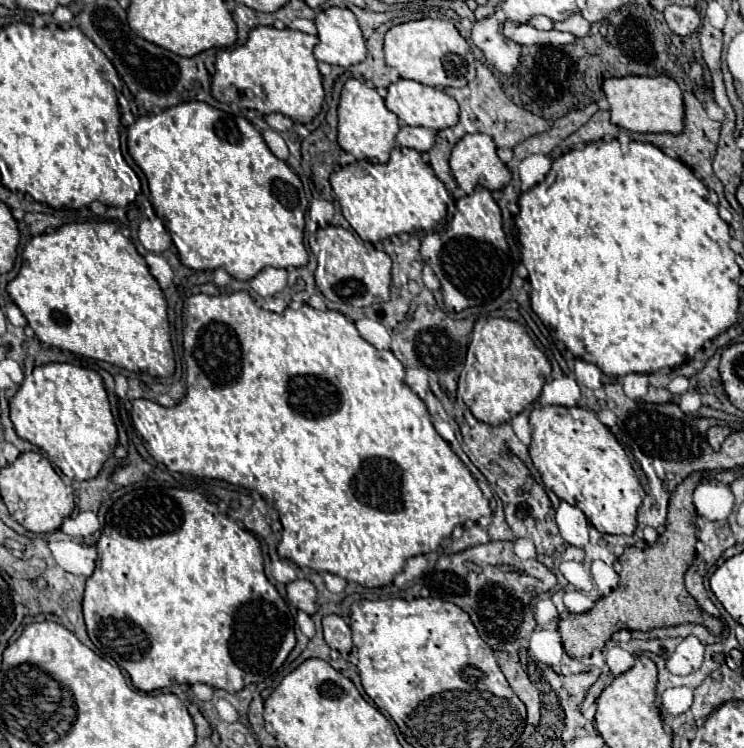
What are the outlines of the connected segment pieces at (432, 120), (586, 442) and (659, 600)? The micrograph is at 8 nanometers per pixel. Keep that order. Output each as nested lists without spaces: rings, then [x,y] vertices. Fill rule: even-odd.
[[[398,79],[396,83],[392,83],[388,87],[388,95],[386,95],[386,107],[398,115],[398,119],[404,125],[410,127],[428,127],[434,131],[442,131],[446,127],[454,127],[458,123],[458,103],[456,99],[452,99],[446,91],[436,89],[436,87],[428,87],[416,81],[408,81],[408,79]]]
[[[536,407],[530,413],[532,443],[530,457],[538,469],[544,485],[552,489],[562,501],[572,503],[584,511],[588,521],[600,531],[610,535],[632,535],[636,529],[636,511],[644,499],[628,455],[602,425],[594,411],[582,407]]]
[[[684,479],[670,497],[668,507],[668,521],[664,531],[664,545],[660,549],[636,549],[626,547],[624,553],[618,557],[622,571],[620,571],[620,585],[604,599],[596,601],[596,605],[580,615],[568,615],[558,623],[558,631],[562,635],[564,649],[570,657],[586,657],[594,649],[602,649],[612,633],[614,627],[630,629],[630,631],[650,631],[656,627],[670,627],[680,623],[698,623],[702,625],[702,609],[698,607],[696,599],[684,587],[684,573],[694,561],[694,545],[696,545],[696,509],[692,503],[694,493],[692,479]]]

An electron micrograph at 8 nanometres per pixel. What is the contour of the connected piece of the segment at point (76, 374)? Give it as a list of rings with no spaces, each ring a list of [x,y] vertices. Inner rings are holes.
[[[48,363],[34,367],[32,375],[24,379],[18,393],[10,401],[10,419],[18,437],[46,451],[50,461],[74,481],[94,479],[100,473],[104,461],[110,457],[110,453],[114,453],[114,447],[118,443],[118,433],[102,377],[92,369],[70,363]]]

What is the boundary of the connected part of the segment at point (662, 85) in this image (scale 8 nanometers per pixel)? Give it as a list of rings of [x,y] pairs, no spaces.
[[[668,75],[658,77],[620,77],[606,79],[604,93],[610,103],[612,123],[632,133],[674,133],[684,131],[684,101],[682,91]]]

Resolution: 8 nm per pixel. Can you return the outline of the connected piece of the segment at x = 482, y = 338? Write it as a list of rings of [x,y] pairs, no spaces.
[[[484,317],[473,327],[465,365],[458,377],[458,393],[478,421],[502,425],[538,399],[550,369],[550,361],[518,321]]]

